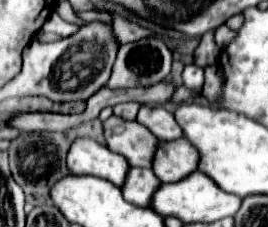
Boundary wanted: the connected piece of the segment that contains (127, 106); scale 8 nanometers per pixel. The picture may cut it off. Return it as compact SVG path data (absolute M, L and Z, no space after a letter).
M137 102L117 104L117 106L113 106L113 114L115 114L115 116L121 116L123 120L135 120L139 106L141 106L141 104L137 104Z

